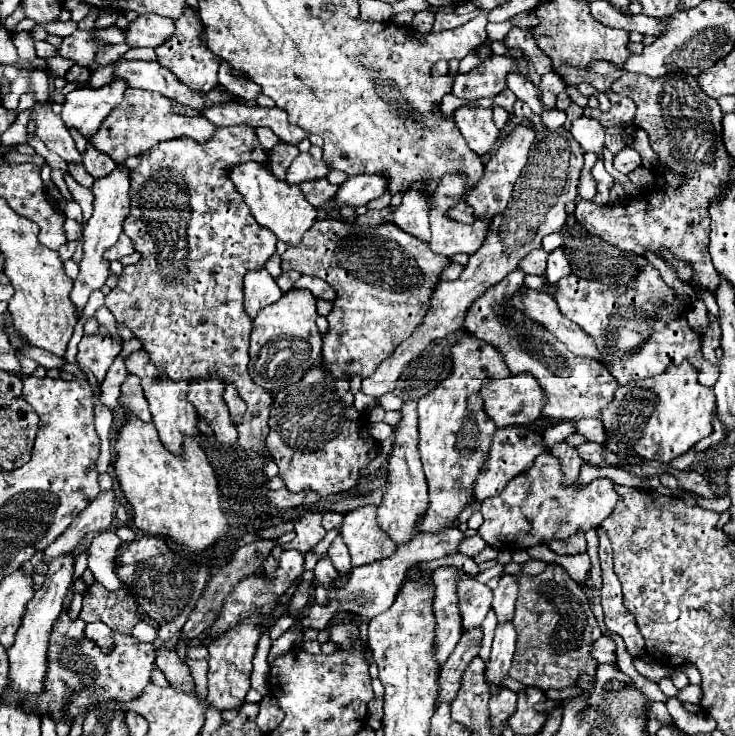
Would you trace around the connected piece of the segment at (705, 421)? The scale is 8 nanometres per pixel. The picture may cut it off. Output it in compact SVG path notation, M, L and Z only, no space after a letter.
M689 362L673 364L659 376L629 382L615 390L611 404L601 410L601 422L607 434L603 446L617 456L637 456L641 460L669 464L713 432L711 414L715 406L713 388L699 386L695 368Z

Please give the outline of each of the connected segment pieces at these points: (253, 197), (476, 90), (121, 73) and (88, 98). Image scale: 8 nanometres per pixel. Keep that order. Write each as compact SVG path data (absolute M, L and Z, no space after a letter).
M247 162L243 166L235 166L235 170L229 170L229 178L235 182L235 188L243 194L245 204L249 206L255 220L269 228L281 242L297 246L303 238L303 234L311 228L311 224L317 220L317 208L311 206L305 198L299 186L291 186L287 182L277 180L271 170L265 166L259 166L257 162Z
M507 50L505 56L493 56L473 71L457 74L451 92L463 100L495 98L507 88L507 76L511 72L529 76L527 60L521 50Z
M121 58L115 62L113 76L119 80L125 80L129 88L159 92L193 110L203 110L205 106L213 106L215 102L233 100L229 94L221 90L221 86L217 86L211 92L197 92L197 90L187 88L175 78L175 74L171 74L159 62L141 62L141 60Z
M113 80L109 86L103 86L99 90L93 88L79 88L65 96L61 120L67 128L75 128L85 138L91 138L103 118L121 102L123 92L127 86L123 82Z

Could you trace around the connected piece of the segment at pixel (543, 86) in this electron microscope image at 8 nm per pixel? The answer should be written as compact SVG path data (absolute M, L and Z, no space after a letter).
M549 72L541 78L541 84L539 84L539 90L549 90L553 94L561 94L565 90L565 82L555 74L555 72Z

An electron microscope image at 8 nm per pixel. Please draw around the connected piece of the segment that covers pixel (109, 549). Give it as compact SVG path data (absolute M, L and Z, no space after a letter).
M105 530L105 532L99 532L87 548L89 570L93 572L95 580L109 590L117 590L121 584L113 570L119 546L121 546L121 540L117 538L117 534L111 530Z

